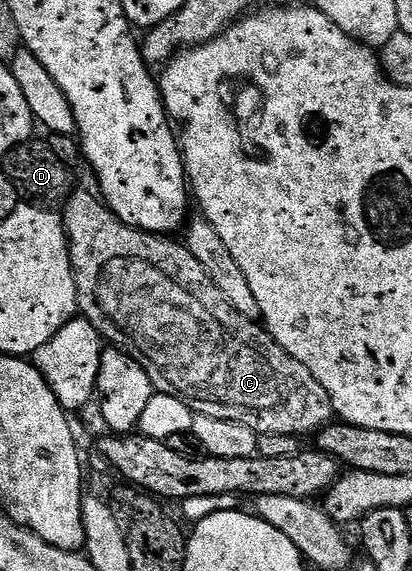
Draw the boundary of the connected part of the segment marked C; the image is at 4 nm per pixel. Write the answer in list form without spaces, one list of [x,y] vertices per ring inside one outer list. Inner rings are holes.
[[[74,189],[63,207],[65,234],[69,237],[69,259],[75,274],[77,309],[101,333],[101,337],[106,343],[112,344],[118,350],[124,350],[126,354],[132,354],[140,361],[141,367],[149,373],[149,379],[156,393],[170,394],[183,400],[183,404],[190,406],[194,414],[215,416],[219,420],[235,420],[235,424],[247,424],[247,428],[254,430],[257,435],[279,432],[294,436],[302,436],[301,434],[313,436],[322,426],[327,426],[334,421],[333,401],[331,396],[327,396],[327,388],[323,388],[323,384],[319,384],[319,380],[315,380],[315,376],[311,376],[311,372],[307,372],[307,368],[303,368],[303,364],[299,364],[299,360],[295,360],[295,356],[291,356],[291,352],[284,350],[269,335],[269,331],[260,321],[243,316],[243,312],[239,312],[229,303],[227,296],[223,296],[223,292],[219,292],[219,288],[215,288],[215,280],[211,280],[211,276],[207,276],[207,268],[203,268],[203,264],[199,264],[199,260],[195,260],[195,256],[191,256],[191,252],[184,244],[180,241],[172,242],[174,240],[172,237],[163,234],[136,230],[123,224],[123,220],[119,220],[119,216],[110,212],[108,206],[94,191],[93,194],[89,190]]]

